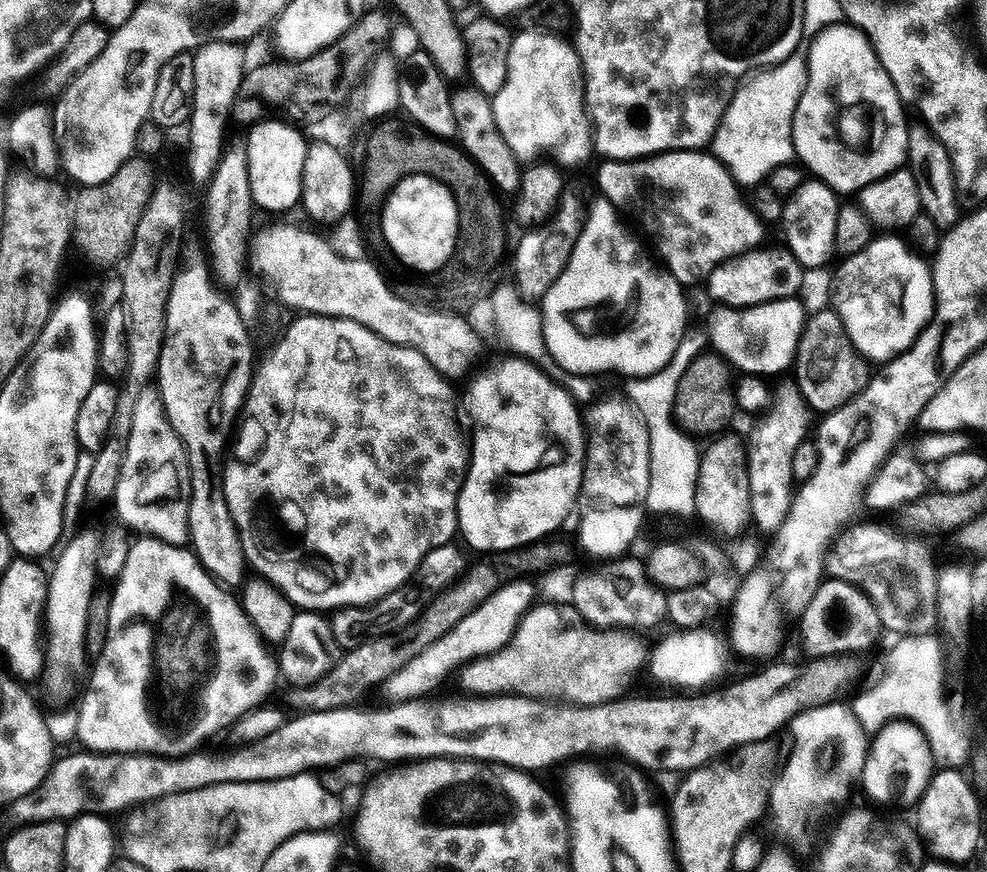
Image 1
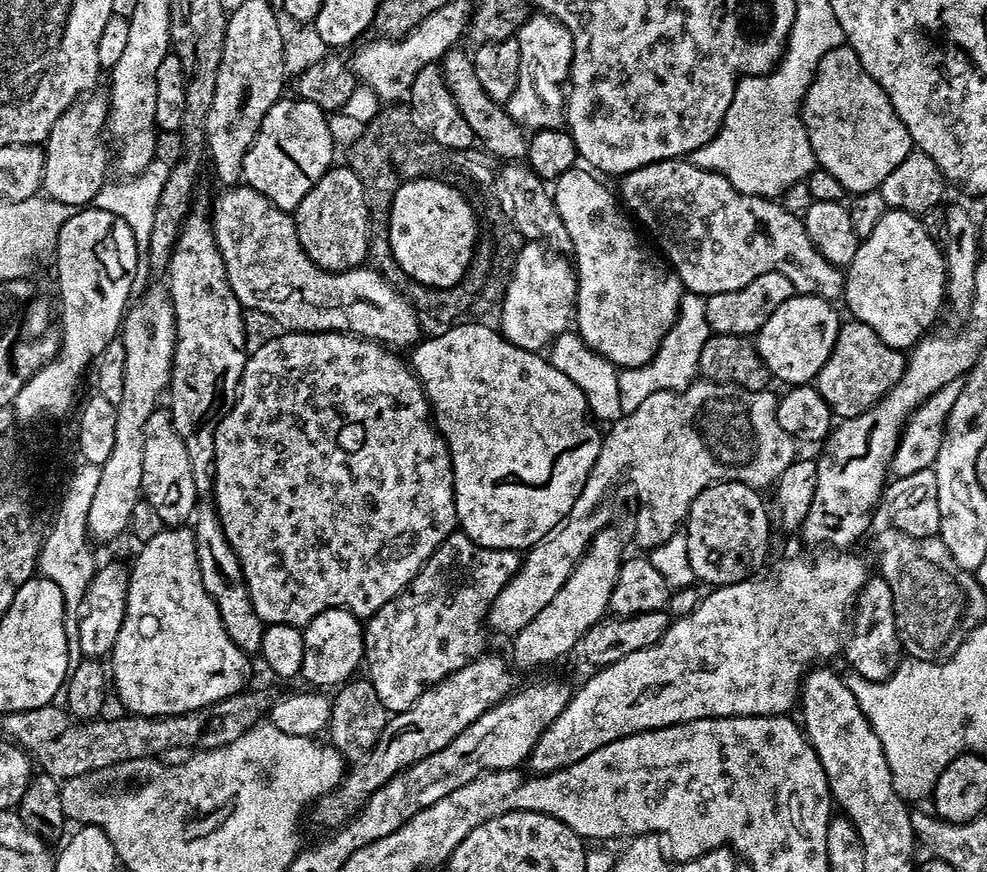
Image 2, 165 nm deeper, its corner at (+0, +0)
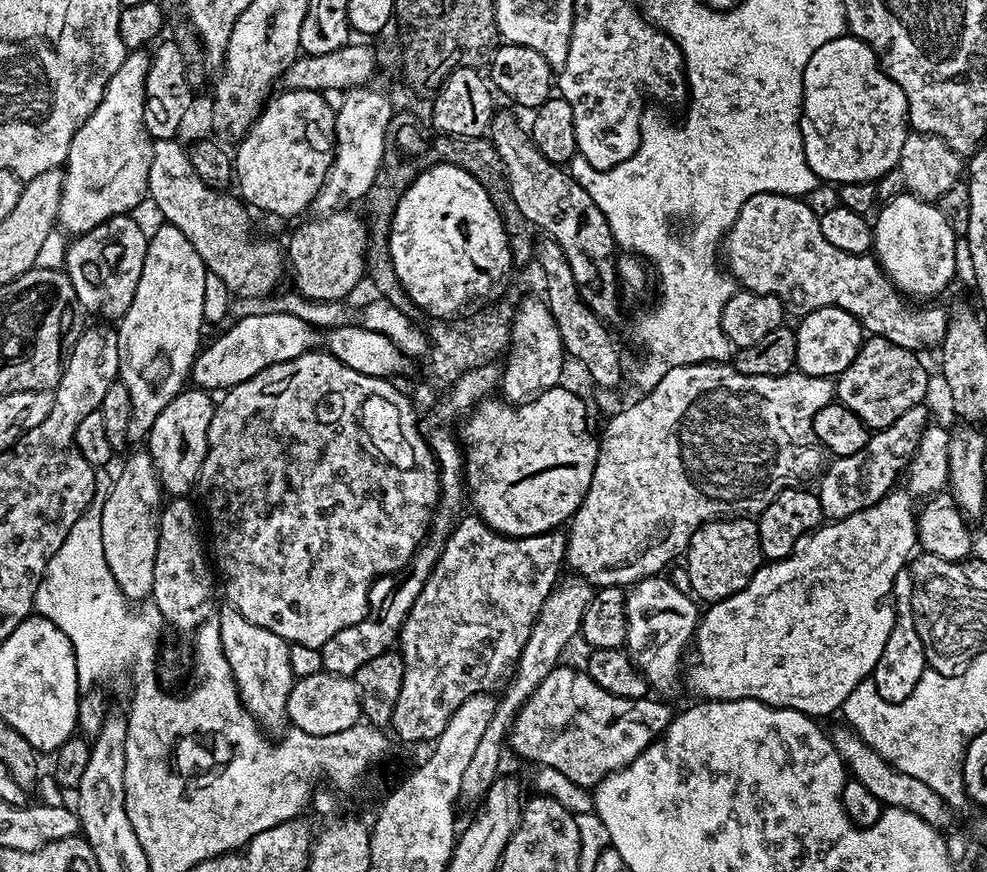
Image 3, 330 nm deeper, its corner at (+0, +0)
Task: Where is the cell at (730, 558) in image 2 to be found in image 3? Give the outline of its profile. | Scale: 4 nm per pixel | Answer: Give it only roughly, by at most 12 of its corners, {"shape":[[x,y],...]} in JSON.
{"shape":[[759,523],[701,524],[684,555],[693,595],[716,603],[763,564]]}

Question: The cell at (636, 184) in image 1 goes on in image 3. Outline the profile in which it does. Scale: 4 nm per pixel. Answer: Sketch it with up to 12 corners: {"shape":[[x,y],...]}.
{"shape":[[803,199],[747,200],[722,241],[743,291],[841,308],[894,346],[943,345],[875,255],[822,238]]}

